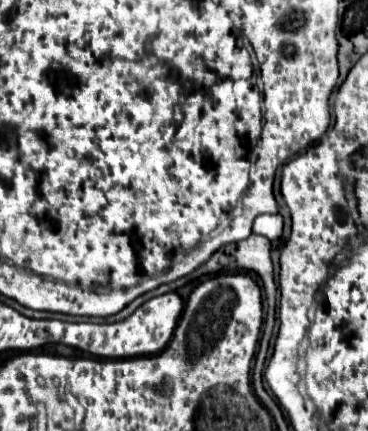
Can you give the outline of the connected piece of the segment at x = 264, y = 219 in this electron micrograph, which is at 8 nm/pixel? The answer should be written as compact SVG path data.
M264 214L264 216L258 216L254 220L254 226L252 226L252 232L256 234L262 234L270 240L278 240L282 236L282 216L280 214Z

